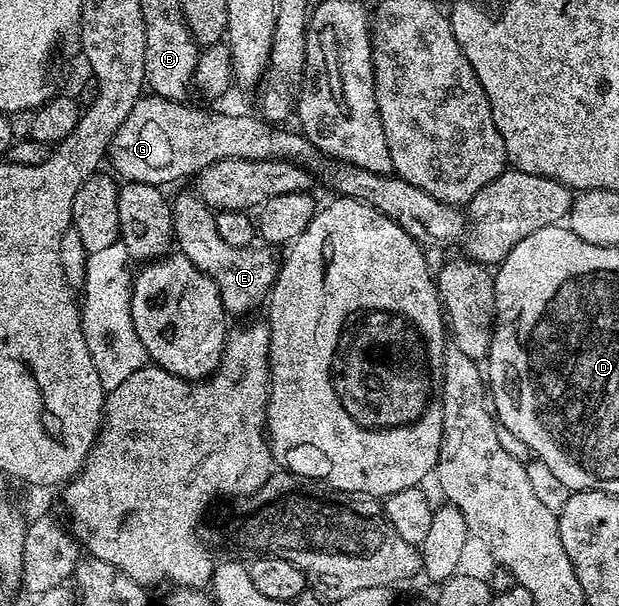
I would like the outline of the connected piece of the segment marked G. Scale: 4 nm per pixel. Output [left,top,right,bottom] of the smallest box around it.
[107,96,466,246]

